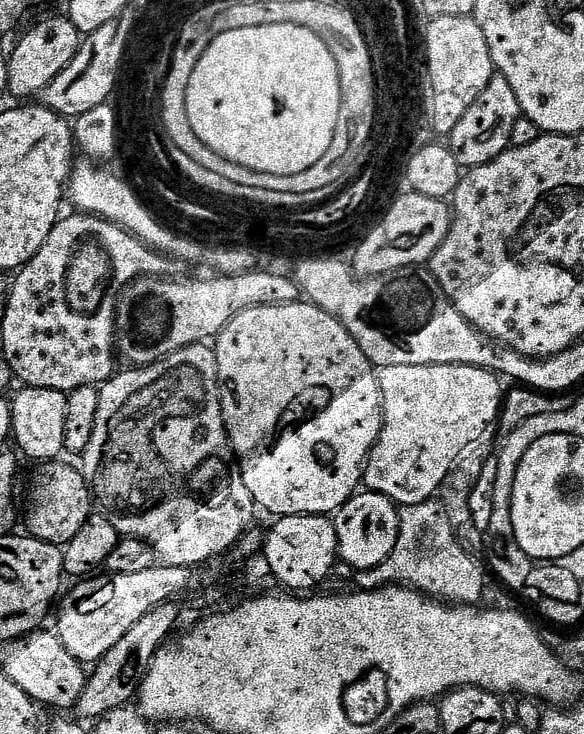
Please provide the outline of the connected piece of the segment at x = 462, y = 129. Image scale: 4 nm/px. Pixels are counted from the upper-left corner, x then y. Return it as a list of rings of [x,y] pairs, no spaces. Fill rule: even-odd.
[[[493,75],[486,90],[482,90],[478,96],[478,102],[470,106],[470,110],[462,116],[462,122],[450,134],[450,147],[454,158],[458,158],[461,169],[471,170],[497,160],[513,143],[512,135],[516,132],[519,120],[522,120],[522,113],[518,94],[514,94],[514,89],[504,76]]]

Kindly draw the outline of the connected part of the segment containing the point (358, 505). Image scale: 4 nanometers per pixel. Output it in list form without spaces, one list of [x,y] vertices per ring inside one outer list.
[[[371,490],[361,491],[352,497],[343,508],[335,513],[334,523],[336,526],[336,537],[338,538],[338,556],[353,568],[356,574],[368,572],[371,568],[378,567],[394,550],[394,542],[398,542],[398,530],[400,529],[400,513],[397,505]]]

